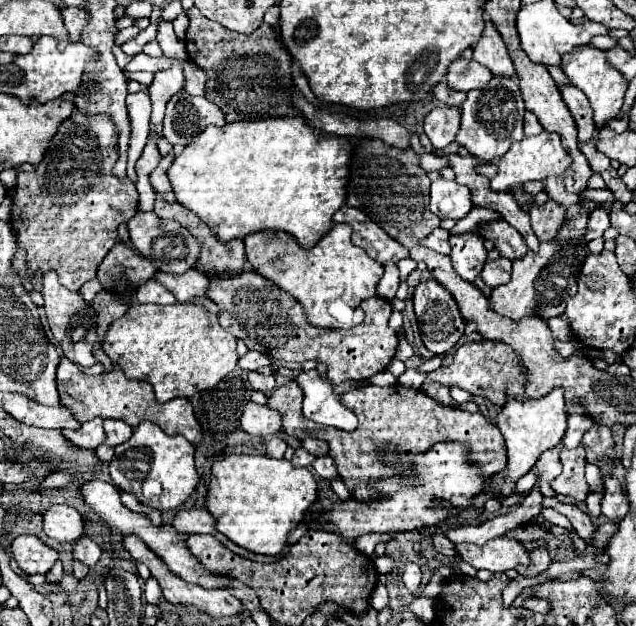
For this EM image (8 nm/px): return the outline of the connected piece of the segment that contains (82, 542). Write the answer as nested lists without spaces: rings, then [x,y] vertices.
[[[81,537],[75,545],[73,545],[73,559],[81,561],[85,565],[95,565],[101,557],[101,547],[97,543],[93,543],[89,537]]]

